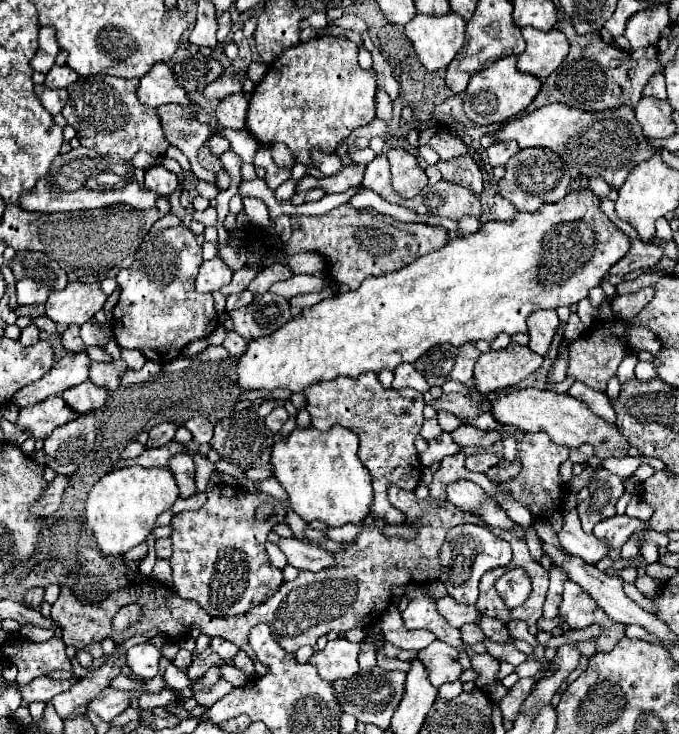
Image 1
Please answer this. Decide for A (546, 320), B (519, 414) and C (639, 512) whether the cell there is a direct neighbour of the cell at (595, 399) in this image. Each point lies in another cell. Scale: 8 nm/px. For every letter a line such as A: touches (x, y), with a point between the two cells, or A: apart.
A: apart
B: touches (590, 409)
C: apart

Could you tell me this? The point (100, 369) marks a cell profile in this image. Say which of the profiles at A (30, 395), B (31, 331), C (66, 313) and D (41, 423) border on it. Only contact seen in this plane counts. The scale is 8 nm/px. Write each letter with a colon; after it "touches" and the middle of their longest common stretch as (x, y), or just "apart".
A: touches (88, 370)
B: apart
C: apart
D: apart

